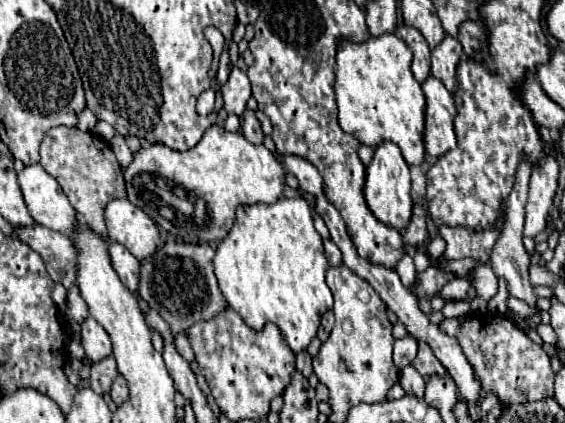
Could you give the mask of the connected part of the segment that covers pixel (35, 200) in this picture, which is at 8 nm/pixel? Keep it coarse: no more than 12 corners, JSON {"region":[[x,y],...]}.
{"region":[[40,164],[18,182],[34,222],[68,236],[76,220],[60,184]]}

